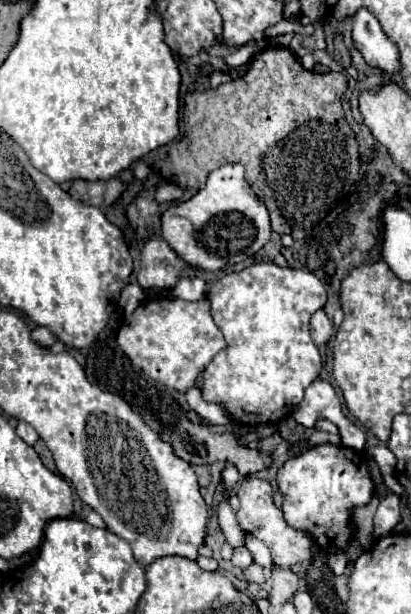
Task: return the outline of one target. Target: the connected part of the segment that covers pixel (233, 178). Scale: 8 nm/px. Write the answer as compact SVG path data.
M228 163L208 175L206 185L188 201L172 205L162 215L162 237L190 265L218 271L258 253L270 241L270 217L266 205L244 179L240 163Z

